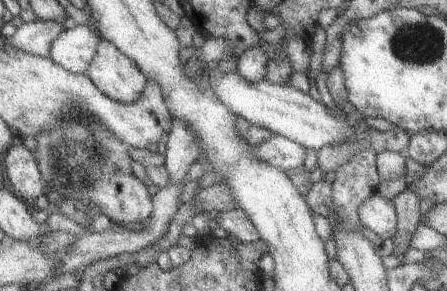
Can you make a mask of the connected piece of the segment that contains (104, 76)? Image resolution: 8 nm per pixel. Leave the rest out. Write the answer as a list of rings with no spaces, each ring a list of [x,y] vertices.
[[[103,39],[84,74],[103,95],[124,104],[137,101],[148,82],[132,59]]]

